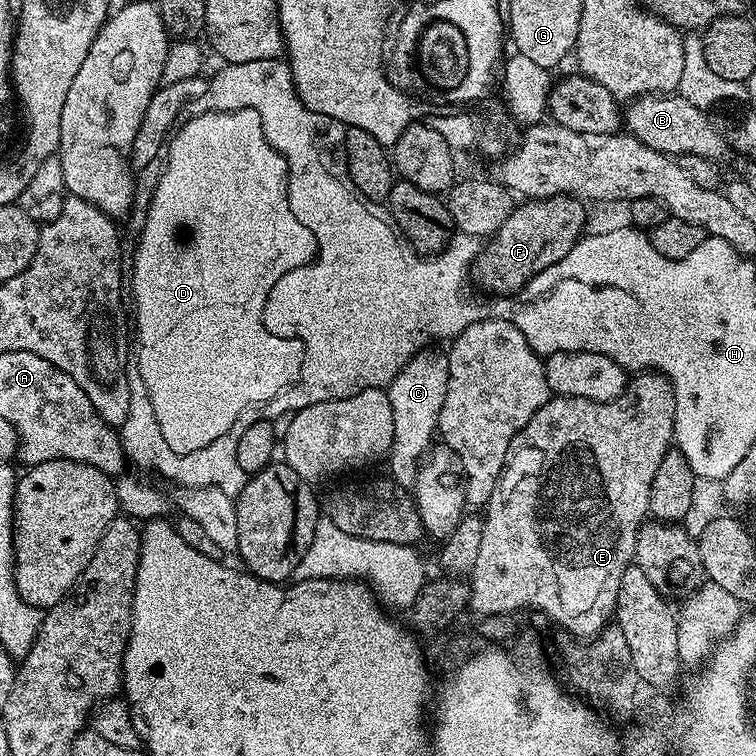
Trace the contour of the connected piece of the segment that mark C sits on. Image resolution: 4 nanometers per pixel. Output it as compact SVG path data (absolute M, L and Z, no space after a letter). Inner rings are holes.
M421 350L406 362L406 366L392 379L386 391L390 398L390 410L394 414L394 438L392 439L391 479L397 484L412 486L416 483L416 469L423 457L433 447L438 432L442 402L446 402L446 386L450 382L450 366L447 355L441 352Z

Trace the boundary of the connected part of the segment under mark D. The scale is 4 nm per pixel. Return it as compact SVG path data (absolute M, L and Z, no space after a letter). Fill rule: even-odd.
M239 108L233 112L207 112L195 116L193 120L184 120L175 129L166 148L168 161L164 164L164 173L152 192L152 201L148 204L148 217L144 220L144 229L140 232L140 241L136 244L136 253L130 256L130 300L136 303L136 324L134 320L134 336L140 339L140 349L136 352L134 367L142 374L142 382L146 386L146 394L150 398L150 406L154 406L154 418L158 422L158 430L162 430L162 438L174 454L190 454L202 447L210 445L222 434L226 434L234 422L246 411L263 406L270 398L279 396L284 388L291 388L301 372L304 371L304 343L291 335L279 336L271 332L264 319L266 298L274 290L274 282L286 274L295 261L299 265L311 264L317 255L316 239L290 210L288 202L288 163L286 158L266 138L262 130L262 118L258 118L258 110Z

